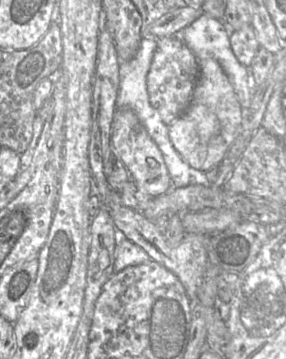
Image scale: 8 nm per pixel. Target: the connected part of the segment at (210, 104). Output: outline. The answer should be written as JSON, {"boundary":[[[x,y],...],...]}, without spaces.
{"boundary":[[[214,59],[200,60],[200,78],[187,110],[168,126],[169,138],[180,156],[196,172],[219,166],[242,124],[242,107],[232,84]]]}

